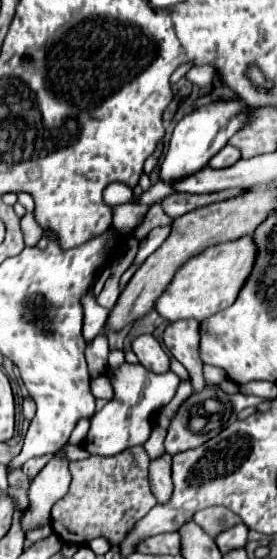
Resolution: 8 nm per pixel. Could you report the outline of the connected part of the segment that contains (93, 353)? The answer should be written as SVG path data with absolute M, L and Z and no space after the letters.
M98 334L92 342L88 342L86 360L88 360L88 370L90 370L92 378L104 374L104 370L108 366L108 342L106 342L104 334Z

